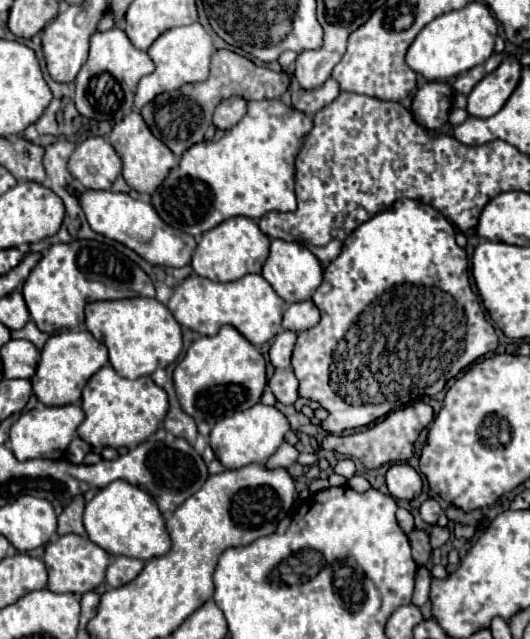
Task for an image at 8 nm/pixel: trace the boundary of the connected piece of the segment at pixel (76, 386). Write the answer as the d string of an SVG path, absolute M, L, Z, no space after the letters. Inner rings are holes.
M62 331L52 335L44 349L38 369L34 373L32 389L40 403L44 405L70 405L78 403L88 379L108 363L106 347L92 337L90 331Z

